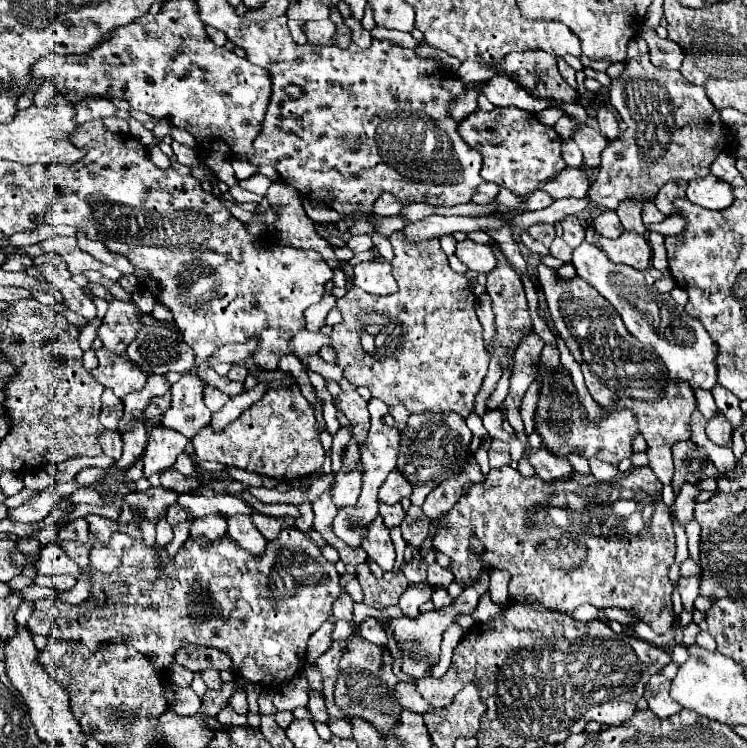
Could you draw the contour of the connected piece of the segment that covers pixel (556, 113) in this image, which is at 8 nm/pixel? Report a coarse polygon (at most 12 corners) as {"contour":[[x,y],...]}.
{"contour":[[562,109],[540,111],[538,117],[544,125],[554,125]]}

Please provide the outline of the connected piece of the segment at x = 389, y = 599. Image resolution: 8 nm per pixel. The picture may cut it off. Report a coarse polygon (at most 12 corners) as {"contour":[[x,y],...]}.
{"contour":[[368,561],[356,567],[364,603],[374,609],[398,605],[408,587],[402,575],[376,579]]}

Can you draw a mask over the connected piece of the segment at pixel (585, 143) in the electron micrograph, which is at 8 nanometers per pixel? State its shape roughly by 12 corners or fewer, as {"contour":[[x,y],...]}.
{"contour":[[580,125],[574,141],[588,167],[600,165],[610,143],[598,129]]}

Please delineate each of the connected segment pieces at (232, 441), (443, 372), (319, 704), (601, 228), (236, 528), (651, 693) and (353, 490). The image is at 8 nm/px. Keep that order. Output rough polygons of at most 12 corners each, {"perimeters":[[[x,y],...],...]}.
{"perimeters":[[[296,385],[268,391],[198,459],[278,481],[322,469],[314,411]],[[392,233],[396,295],[336,303],[344,377],[472,413],[490,361],[440,239]],[[308,691],[312,721],[328,723],[330,715],[320,691]],[[602,211],[594,217],[596,233],[620,235],[622,223],[616,211]],[[248,515],[228,517],[228,535],[260,555],[266,539]],[[652,675],[644,687],[648,709],[666,719],[682,709],[670,697],[664,675]],[[342,467],[332,497],[340,507],[356,505],[364,467]]]}

